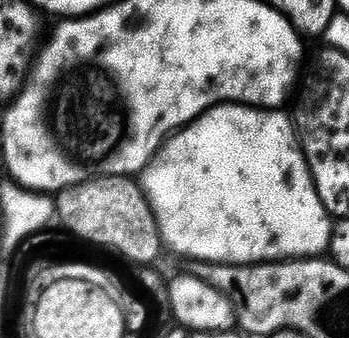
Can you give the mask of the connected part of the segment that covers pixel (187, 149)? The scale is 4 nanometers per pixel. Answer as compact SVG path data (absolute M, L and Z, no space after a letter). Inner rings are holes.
M217 104L207 112L202 112L193 123L178 129L160 147L150 163L141 173L141 180L146 185L147 201L155 215L162 243L175 252L188 256L191 260L208 260L218 266L250 266L257 264L257 258L265 262L277 262L277 212L293 212L293 196L313 196L315 180L311 176L311 167L303 155L301 141L293 127L290 115L283 110L260 110L246 104Z

